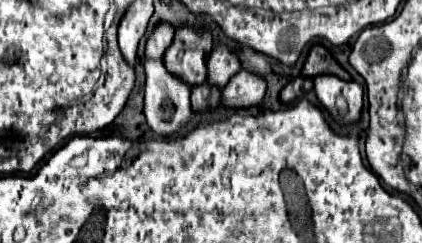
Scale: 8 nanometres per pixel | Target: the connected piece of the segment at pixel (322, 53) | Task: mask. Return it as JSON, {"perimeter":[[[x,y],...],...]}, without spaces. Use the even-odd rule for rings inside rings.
{"perimeter":[[[314,45],[308,53],[308,59],[304,63],[302,75],[306,77],[318,77],[318,75],[336,75],[344,81],[350,81],[350,75],[334,61],[334,57],[328,53],[326,47]]]}

